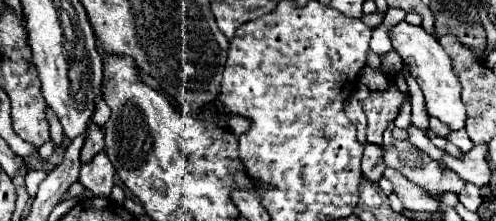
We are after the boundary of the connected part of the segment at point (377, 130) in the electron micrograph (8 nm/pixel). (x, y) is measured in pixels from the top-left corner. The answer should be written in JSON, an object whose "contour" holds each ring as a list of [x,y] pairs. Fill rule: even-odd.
{"contour":[[[395,84],[387,92],[371,92],[367,100],[363,100],[363,112],[367,114],[367,142],[379,144],[383,142],[383,132],[391,120],[395,120],[401,102],[403,102],[403,92]]]}

